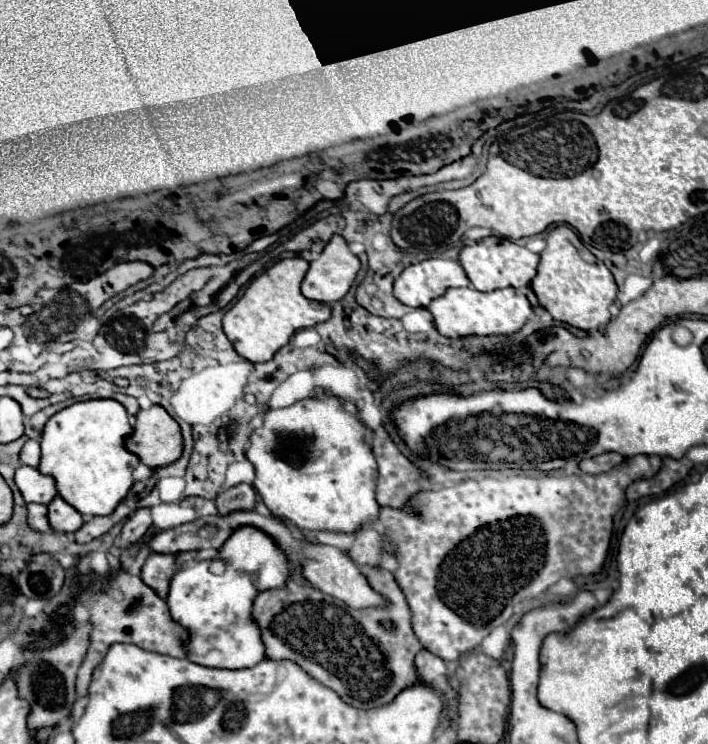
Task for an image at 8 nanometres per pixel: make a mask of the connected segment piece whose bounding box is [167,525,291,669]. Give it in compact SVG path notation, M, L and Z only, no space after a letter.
M249 525L233 531L221 547L221 559L229 561L223 575L213 575L209 571L209 561L199 561L193 567L175 573L167 605L173 621L189 633L185 641L189 661L207 667L243 669L265 659L261 629L251 615L253 599L263 589L285 587L291 563L273 537L251 537Z

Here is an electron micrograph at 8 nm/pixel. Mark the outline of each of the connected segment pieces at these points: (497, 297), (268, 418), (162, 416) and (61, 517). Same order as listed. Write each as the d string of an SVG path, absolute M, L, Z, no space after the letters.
M451 287L445 295L431 301L427 307L435 319L435 327L445 337L467 337L467 335L511 335L519 331L531 315L531 305L525 295L515 289L497 289L481 293L471 287Z
M335 395L301 399L287 409L269 409L263 415L263 427L251 433L247 459L255 465L253 487L273 517L291 521L299 529L357 533L379 515L379 505L375 499L377 463L365 443L365 427L357 421L357 417L345 413L341 399Z
M159 405L141 409L135 415L133 433L127 437L125 447L151 469L171 465L181 457L183 437L177 421Z
M55 497L47 507L49 507L47 517L49 517L49 523L51 523L53 531L57 531L57 533L73 533L83 525L81 513L75 511L61 497Z

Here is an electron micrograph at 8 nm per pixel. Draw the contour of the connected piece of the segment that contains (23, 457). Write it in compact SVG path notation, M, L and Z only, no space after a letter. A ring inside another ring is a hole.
M29 439L29 441L23 445L23 449L21 449L21 453L19 453L19 463L29 465L29 467L37 467L37 465L39 465L39 443L37 443L37 441Z

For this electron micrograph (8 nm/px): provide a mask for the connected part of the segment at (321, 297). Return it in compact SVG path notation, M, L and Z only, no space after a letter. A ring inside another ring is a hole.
M333 235L319 259L309 263L301 293L311 301L331 305L347 295L357 271L359 259L349 251L341 235Z

